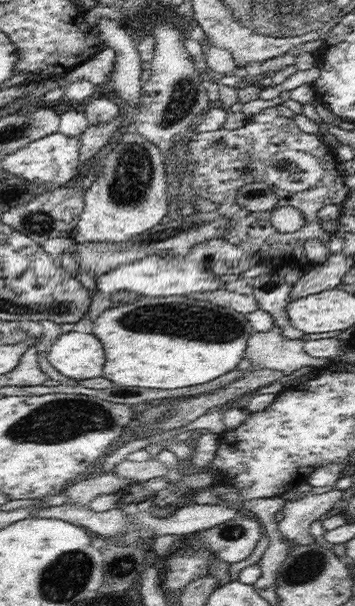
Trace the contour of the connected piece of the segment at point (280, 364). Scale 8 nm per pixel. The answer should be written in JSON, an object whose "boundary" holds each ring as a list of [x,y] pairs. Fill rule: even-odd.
{"boundary":[[[276,325],[267,332],[253,331],[249,336],[244,354],[260,368],[281,370],[287,376],[303,366],[321,368],[332,362],[331,358],[309,356],[301,338],[288,339]]]}

